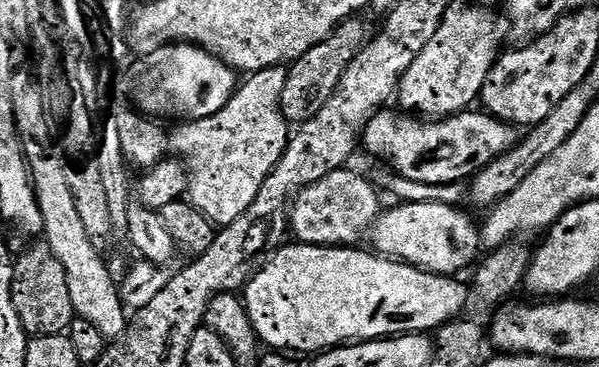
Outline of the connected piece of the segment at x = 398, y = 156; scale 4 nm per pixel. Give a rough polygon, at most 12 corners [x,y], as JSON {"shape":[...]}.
{"shape":[[379,112],[366,146],[408,182],[456,186],[508,153],[512,125]]}

